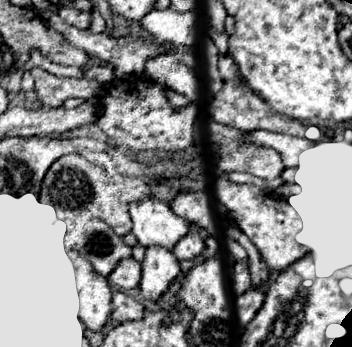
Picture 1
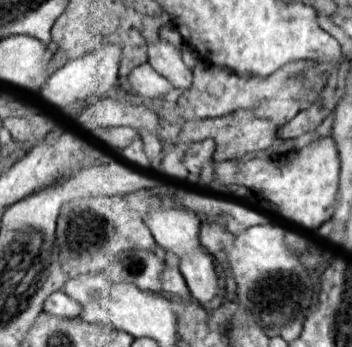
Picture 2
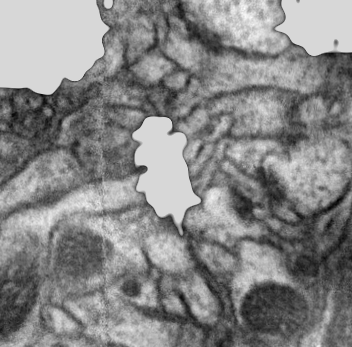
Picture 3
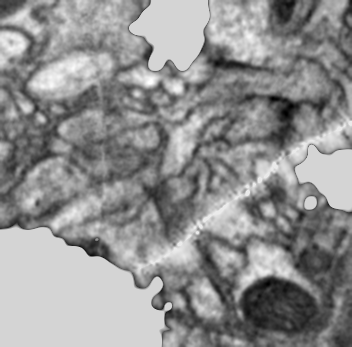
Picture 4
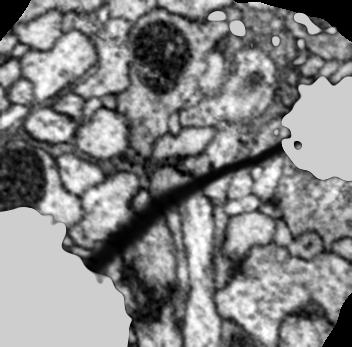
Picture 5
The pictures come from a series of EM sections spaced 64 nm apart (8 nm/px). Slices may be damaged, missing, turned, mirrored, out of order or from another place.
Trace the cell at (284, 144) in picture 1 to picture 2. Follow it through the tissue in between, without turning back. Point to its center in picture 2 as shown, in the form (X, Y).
(282, 111)

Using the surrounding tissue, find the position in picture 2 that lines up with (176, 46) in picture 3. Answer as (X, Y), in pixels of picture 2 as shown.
(168, 62)

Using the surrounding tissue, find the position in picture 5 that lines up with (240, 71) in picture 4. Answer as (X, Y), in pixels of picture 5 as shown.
(222, 278)

